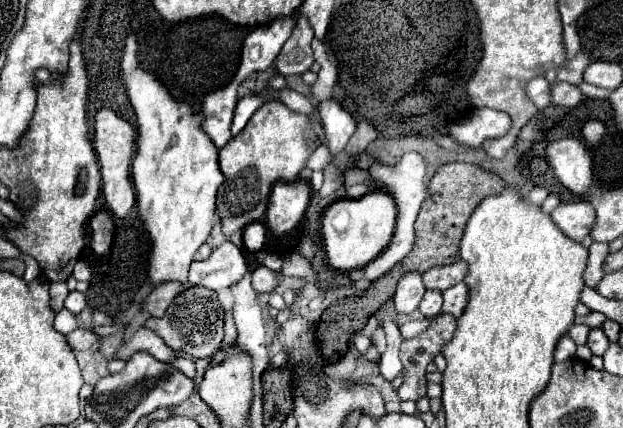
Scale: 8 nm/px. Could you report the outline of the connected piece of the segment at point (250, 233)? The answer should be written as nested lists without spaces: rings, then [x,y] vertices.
[[[259,221],[249,224],[243,231],[244,246],[256,254],[256,260],[258,260],[260,266],[262,266],[262,262],[264,262],[264,252],[262,252],[262,250],[264,251],[266,234],[266,226]]]

